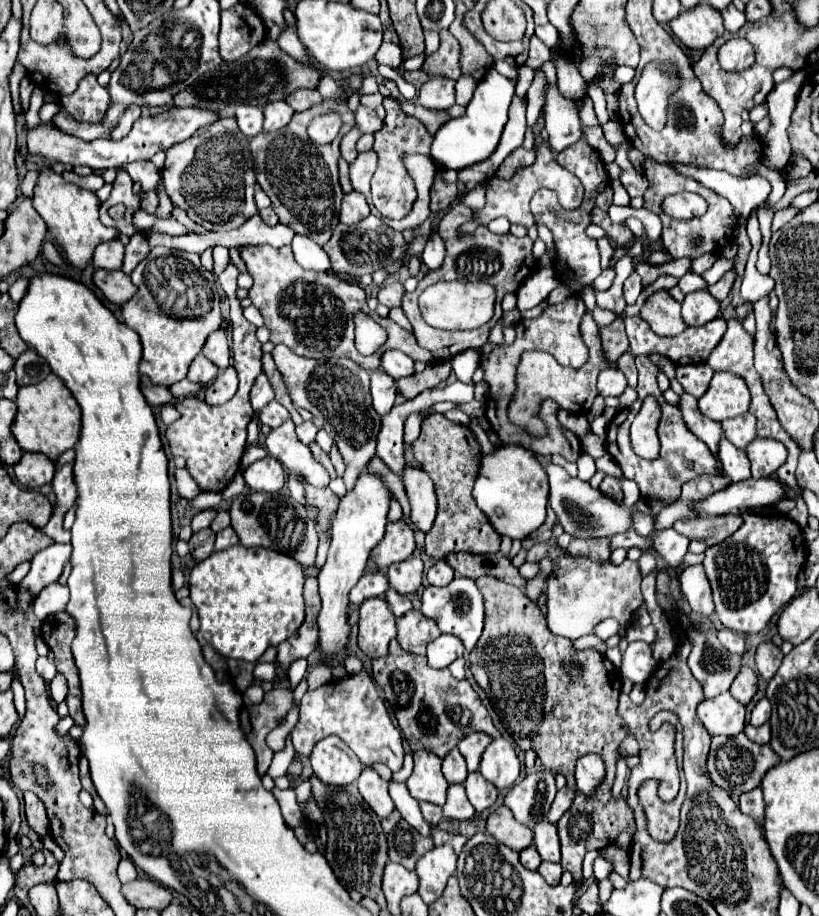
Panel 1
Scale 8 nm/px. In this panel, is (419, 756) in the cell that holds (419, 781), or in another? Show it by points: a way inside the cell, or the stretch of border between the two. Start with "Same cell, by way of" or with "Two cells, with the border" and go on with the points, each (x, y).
Same cell, by way of (421, 771)

